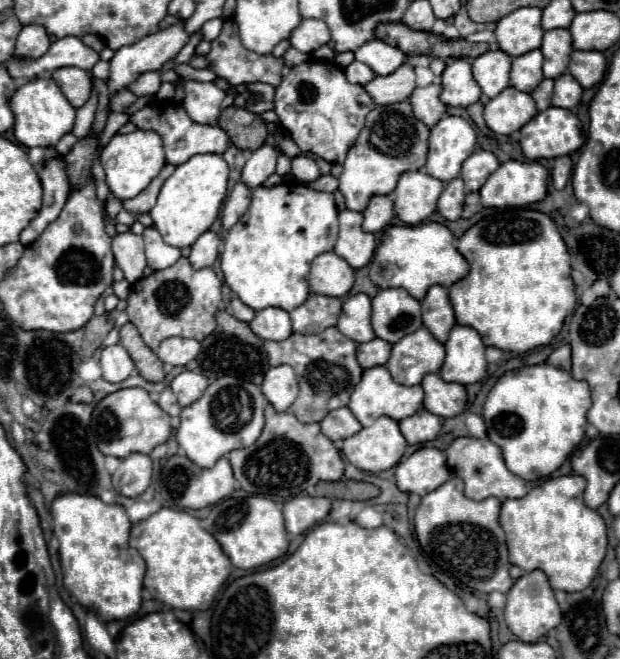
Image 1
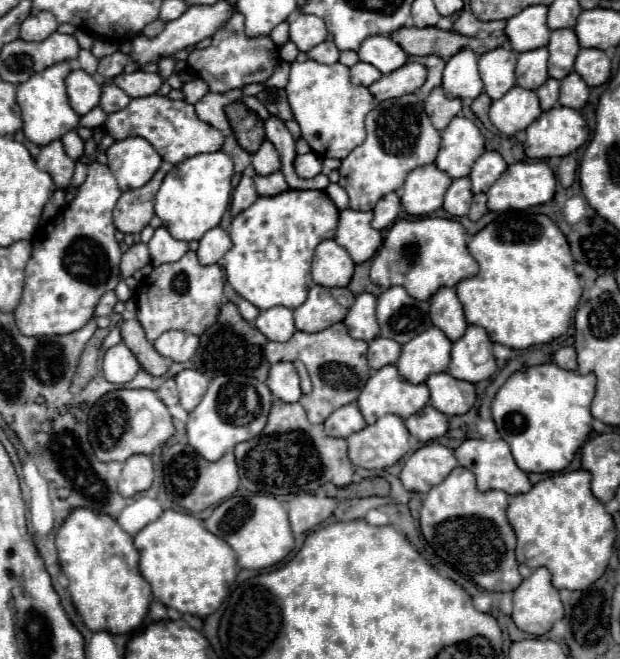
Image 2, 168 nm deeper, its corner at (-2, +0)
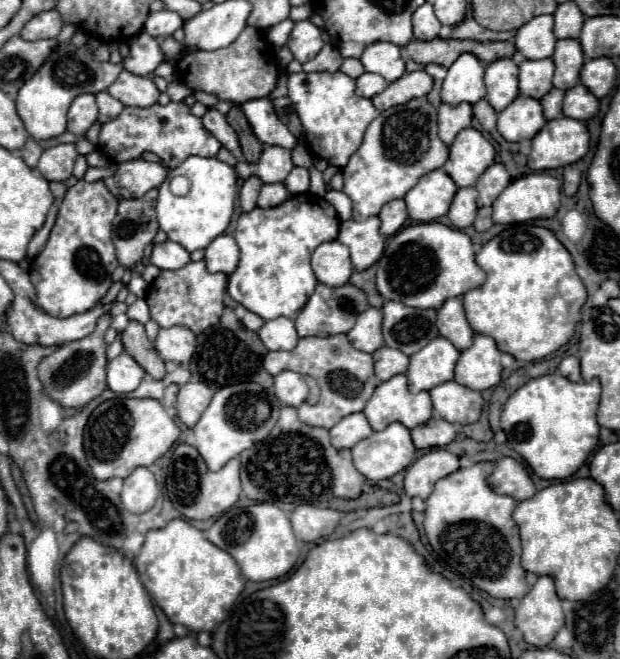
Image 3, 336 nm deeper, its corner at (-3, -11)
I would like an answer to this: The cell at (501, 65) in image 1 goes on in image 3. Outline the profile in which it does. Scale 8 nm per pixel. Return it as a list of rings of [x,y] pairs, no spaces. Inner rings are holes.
[[[501,58],[485,68],[485,100],[501,112],[513,98],[517,98],[517,64],[511,58]]]

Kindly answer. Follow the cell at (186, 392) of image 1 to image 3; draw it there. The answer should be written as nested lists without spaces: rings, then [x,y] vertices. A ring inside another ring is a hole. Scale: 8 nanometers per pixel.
[[[187,382],[177,394],[177,416],[185,426],[195,426],[213,398],[213,390],[203,382]]]

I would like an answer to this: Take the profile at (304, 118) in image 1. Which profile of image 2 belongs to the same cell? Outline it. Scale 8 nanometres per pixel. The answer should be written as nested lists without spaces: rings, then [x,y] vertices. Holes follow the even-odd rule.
[[[310,59],[304,63],[292,61],[286,95],[294,119],[302,129],[302,137],[320,157],[346,159],[348,153],[364,141],[364,117],[374,109],[374,97],[364,85],[350,81],[350,69],[346,65],[322,65]]]

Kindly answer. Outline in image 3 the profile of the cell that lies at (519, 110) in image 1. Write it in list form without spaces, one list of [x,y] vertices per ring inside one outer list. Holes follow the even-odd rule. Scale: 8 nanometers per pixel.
[[[517,96],[497,118],[497,130],[507,142],[531,140],[541,126],[545,126],[539,100]]]

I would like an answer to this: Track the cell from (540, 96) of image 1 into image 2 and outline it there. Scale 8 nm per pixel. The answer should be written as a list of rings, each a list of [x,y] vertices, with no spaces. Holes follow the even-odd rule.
[[[548,79],[548,81],[544,83],[544,87],[540,87],[536,93],[538,93],[538,99],[540,99],[542,111],[548,111],[548,109],[552,109],[554,105],[558,105],[560,81],[558,81],[558,79]]]

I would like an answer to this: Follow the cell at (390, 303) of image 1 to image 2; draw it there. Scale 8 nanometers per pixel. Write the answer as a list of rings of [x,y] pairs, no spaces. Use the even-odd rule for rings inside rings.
[[[390,287],[378,297],[376,317],[380,325],[380,335],[394,339],[398,343],[408,343],[408,339],[424,333],[432,321],[428,315],[428,301],[412,299],[404,287]]]

